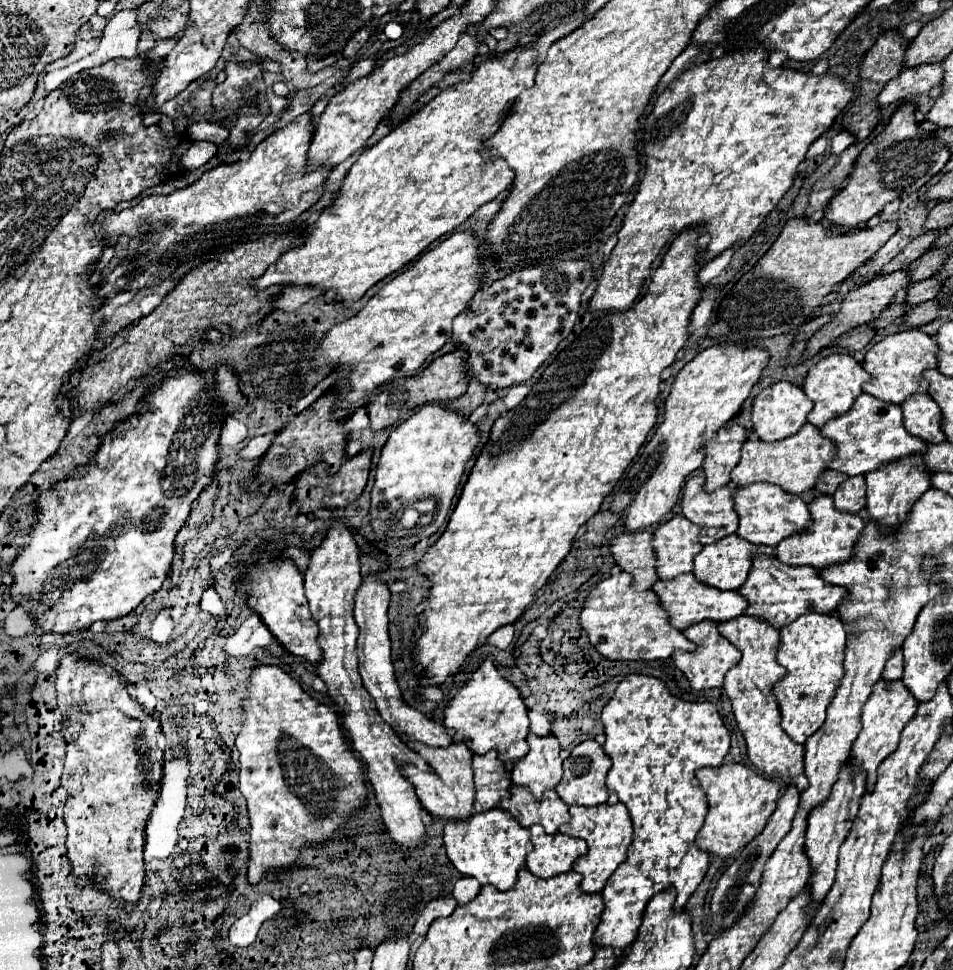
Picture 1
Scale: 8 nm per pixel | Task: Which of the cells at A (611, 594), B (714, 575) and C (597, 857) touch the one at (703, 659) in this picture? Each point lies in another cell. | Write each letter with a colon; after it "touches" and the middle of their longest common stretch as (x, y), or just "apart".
A: touches (685, 650)
B: apart
C: apart

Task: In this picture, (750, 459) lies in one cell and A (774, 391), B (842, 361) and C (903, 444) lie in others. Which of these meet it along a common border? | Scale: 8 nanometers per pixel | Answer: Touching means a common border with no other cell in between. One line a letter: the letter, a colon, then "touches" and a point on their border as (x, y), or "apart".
A: touches (785, 438)
B: touches (814, 425)
C: touches (833, 443)

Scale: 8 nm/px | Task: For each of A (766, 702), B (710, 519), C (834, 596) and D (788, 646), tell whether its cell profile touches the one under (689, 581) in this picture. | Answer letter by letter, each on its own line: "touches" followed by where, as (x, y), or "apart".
A: touches (730, 619)
B: apart
C: touches (745, 599)
D: apart

